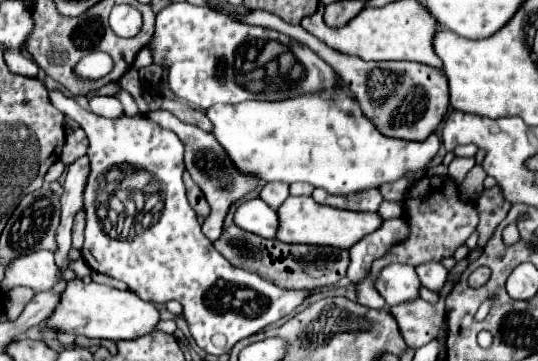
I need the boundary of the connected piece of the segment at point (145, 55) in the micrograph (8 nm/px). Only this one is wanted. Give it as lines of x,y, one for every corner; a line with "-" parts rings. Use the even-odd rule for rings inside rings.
147,44
147,46
137,54
133,66
139,70
139,68
145,68
145,66
149,66
149,64
153,64
153,50
151,50
151,44

